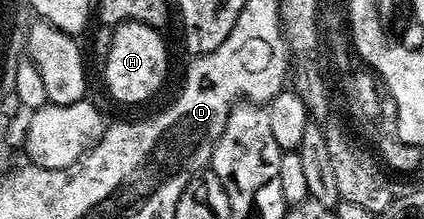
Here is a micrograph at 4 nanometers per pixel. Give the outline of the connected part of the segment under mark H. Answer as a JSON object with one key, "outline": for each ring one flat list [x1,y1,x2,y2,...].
{"outline":[[124,22,111,31,108,59,104,62,104,82,120,102,144,102,160,90,168,74,168,46,159,29,141,22]]}

